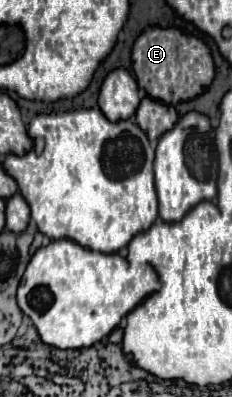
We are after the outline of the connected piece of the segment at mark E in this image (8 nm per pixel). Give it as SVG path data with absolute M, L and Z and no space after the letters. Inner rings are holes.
M148 28L144 30L132 48L132 68L136 74L138 86L154 100L176 106L182 100L192 100L200 96L214 78L214 62L208 46L190 34L184 34L176 28ZM182 54L182 62L178 56Z

